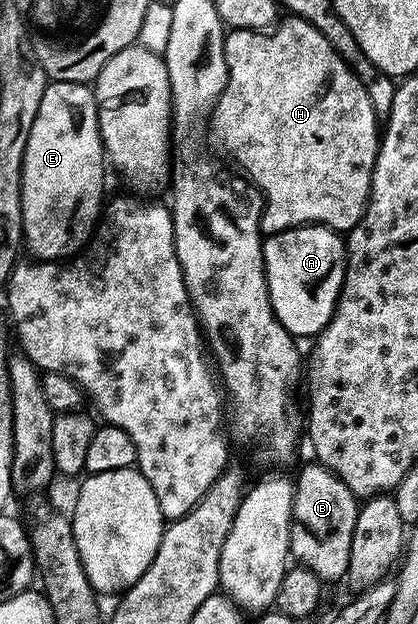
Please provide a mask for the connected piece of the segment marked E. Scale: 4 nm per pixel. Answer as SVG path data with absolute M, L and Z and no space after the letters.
M49 81L42 92L41 103L38 104L37 115L34 116L33 126L29 130L28 139L25 142L23 156L23 170L21 172L21 224L23 226L23 245L33 254L33 259L40 262L55 262L67 260L79 255L92 241L92 235L102 218L102 207L105 205L104 198L104 166L106 170L106 155L104 141L100 138L100 125L98 124L98 112L96 111L96 96L91 85L83 82L53 82Z

